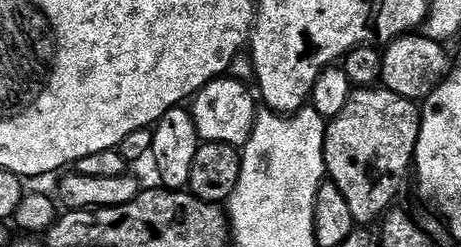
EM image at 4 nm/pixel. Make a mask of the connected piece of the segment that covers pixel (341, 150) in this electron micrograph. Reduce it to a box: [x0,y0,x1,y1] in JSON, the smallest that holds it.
[324,85,420,225]

